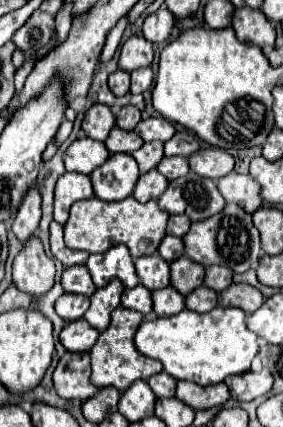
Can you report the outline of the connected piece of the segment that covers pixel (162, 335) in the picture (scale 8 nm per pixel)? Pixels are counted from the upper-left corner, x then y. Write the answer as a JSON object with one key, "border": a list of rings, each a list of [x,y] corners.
{"border":[[[216,306],[206,314],[182,310],[168,318],[154,318],[140,324],[136,348],[164,364],[164,370],[176,380],[190,380],[200,386],[224,382],[228,376],[244,374],[258,352],[258,336],[246,328],[246,314],[240,308]]]}

